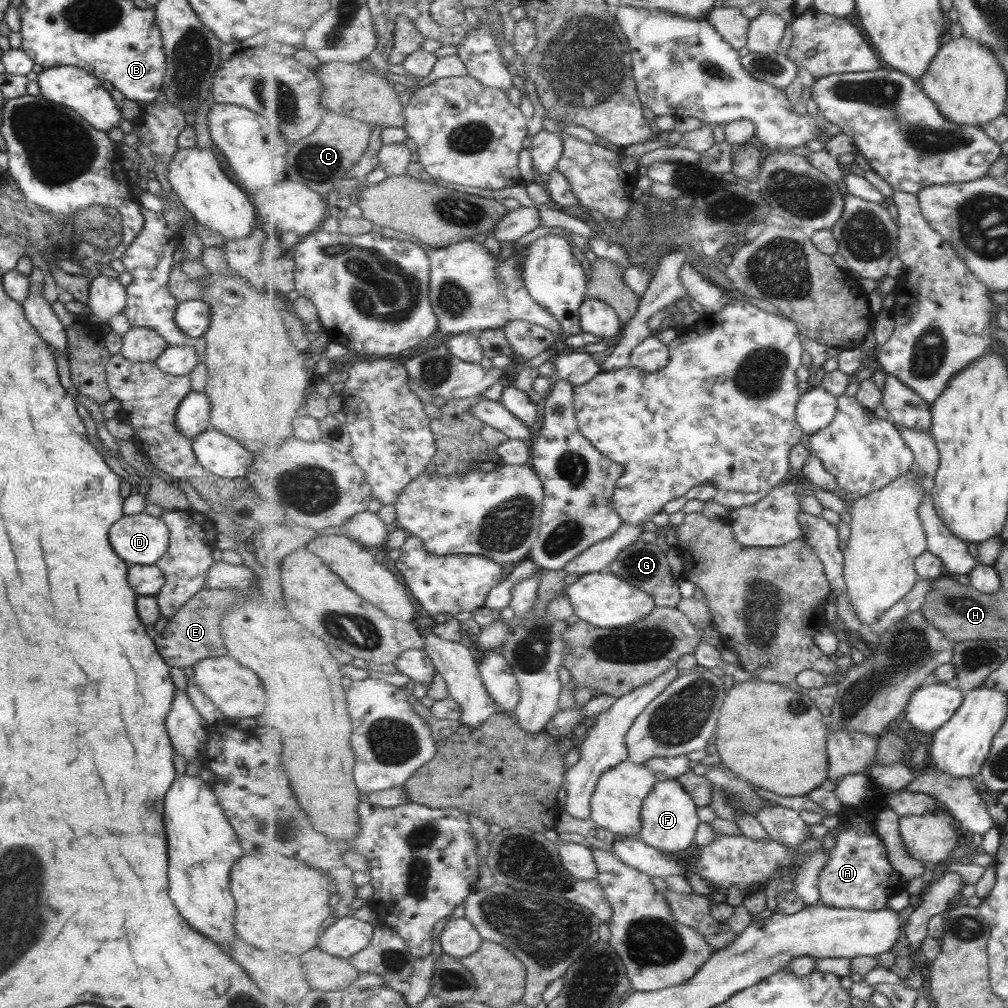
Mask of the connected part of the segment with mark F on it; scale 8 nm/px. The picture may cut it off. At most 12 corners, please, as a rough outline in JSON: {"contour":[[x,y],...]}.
{"contour":[[677,778],[644,800],[640,839],[668,854],[695,847],[697,803]]}

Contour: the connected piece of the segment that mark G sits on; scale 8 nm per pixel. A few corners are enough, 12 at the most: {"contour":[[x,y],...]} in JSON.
{"contour":[[639,539],[607,571],[652,595],[656,606],[683,599],[667,552]]}

